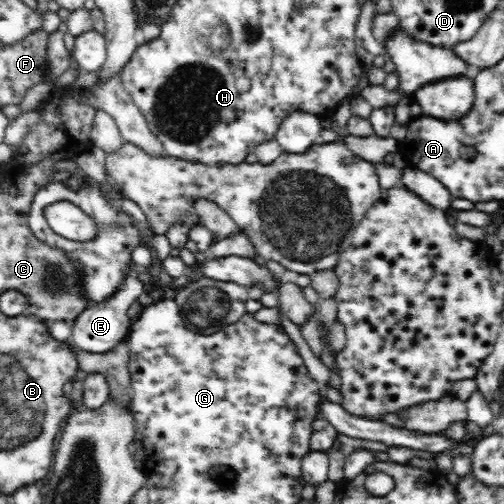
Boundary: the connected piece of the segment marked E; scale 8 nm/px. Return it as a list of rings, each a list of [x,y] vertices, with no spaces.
[[[130,258],[126,276],[122,278],[118,290],[114,294],[110,294],[106,300],[90,305],[74,322],[71,322],[72,336],[70,344],[74,348],[92,354],[103,354],[105,351],[113,350],[118,344],[126,342],[132,324],[132,320],[127,316],[128,310],[140,294],[144,292],[145,283],[139,279],[142,272],[137,270],[137,267],[138,265]]]

